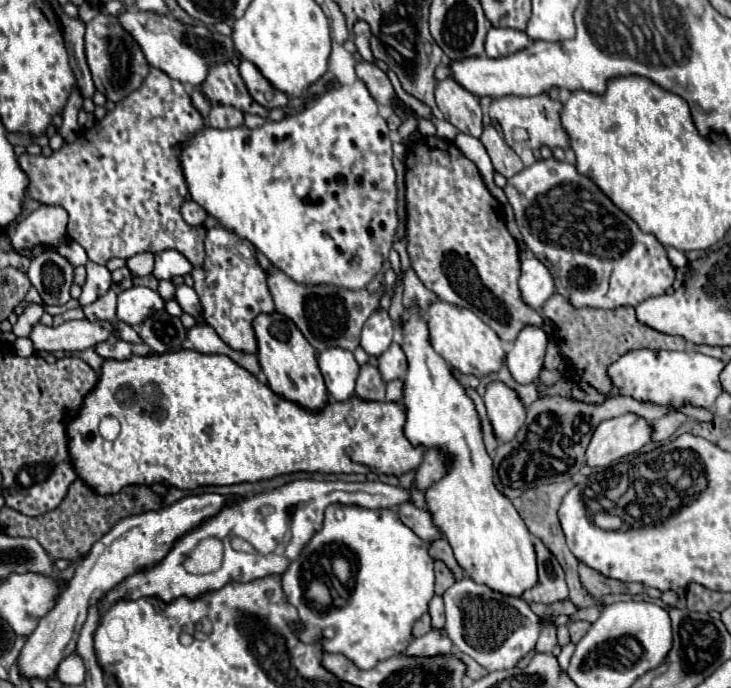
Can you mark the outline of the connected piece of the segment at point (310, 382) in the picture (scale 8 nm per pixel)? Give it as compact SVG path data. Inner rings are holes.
M279 313L273 315L259 315L253 321L257 345L259 345L259 363L261 371L267 377L267 383L271 391L285 401L293 401L299 407L307 411L321 411L325 405L329 405L329 395L321 377L321 371L317 367L315 349L307 343L303 333L295 327L295 323Z

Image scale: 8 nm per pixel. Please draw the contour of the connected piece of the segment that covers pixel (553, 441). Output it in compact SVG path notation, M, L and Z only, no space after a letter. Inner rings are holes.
M549 397L549 399L537 399L527 409L525 425L519 429L517 437L509 443L503 443L497 447L497 455L493 457L495 467L495 485L497 489L507 495L509 499L515 499L517 495L525 493L527 489L543 483L559 483L569 481L573 475L579 473L583 461L585 461L585 449L591 441L593 431L601 421L633 413L647 421L653 421L653 405L641 403L631 397L613 397L607 399L603 405L587 405L587 403L575 403L569 397Z

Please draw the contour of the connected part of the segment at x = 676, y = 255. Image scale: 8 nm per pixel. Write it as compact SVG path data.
M672 247L666 248L666 251L669 260L671 261L671 264L673 265L673 267L675 267L675 269L678 269L679 267L684 267L689 263L684 252L681 252Z

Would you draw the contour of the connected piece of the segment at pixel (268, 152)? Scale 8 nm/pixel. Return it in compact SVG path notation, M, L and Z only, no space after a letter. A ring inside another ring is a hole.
M357 79L351 85L335 83L329 91L325 91L315 103L305 107L301 113L291 115L281 121L267 121L263 127L249 129L245 125L235 127L235 129L211 129L205 127L201 133L191 137L183 149L181 149L181 165L183 173L187 179L187 187L191 193L191 199L199 203L211 217L215 217L225 229L233 231L237 237L247 239L249 243L255 245L257 251L261 251L269 263L277 269L281 269L289 279L301 285L335 285L341 289L349 291L359 291L365 289L367 283L381 273L383 261L389 257L389 251L393 247L393 237L399 229L399 215L397 215L397 175L393 167L393 149L391 149L391 139L389 139L389 127L385 119L379 113L379 105L369 93L367 85L363 79Z

